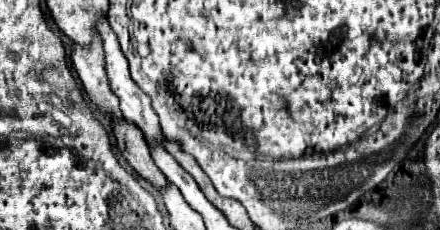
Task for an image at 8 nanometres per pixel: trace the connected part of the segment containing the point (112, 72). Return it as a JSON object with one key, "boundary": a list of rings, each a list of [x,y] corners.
{"boundary":[[[104,20],[102,24],[98,24],[98,30],[100,30],[100,36],[104,40],[104,52],[106,52],[106,72],[110,76],[110,86],[114,88],[116,96],[120,98],[120,104],[122,104],[122,114],[126,116],[126,120],[130,120],[136,128],[142,130],[142,134],[146,136],[146,140],[152,144],[152,146],[162,146],[164,144],[164,134],[162,130],[158,128],[158,114],[152,110],[150,106],[150,98],[138,88],[138,84],[134,84],[130,72],[128,72],[128,64],[126,64],[126,58],[122,56],[122,50],[118,48],[118,40],[112,32],[112,28],[108,26],[108,20]]]}

